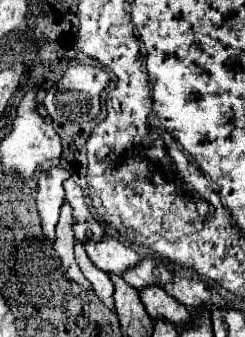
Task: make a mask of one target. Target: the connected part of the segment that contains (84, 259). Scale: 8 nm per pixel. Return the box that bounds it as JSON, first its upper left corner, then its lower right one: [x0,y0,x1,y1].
[76,243,114,309]

